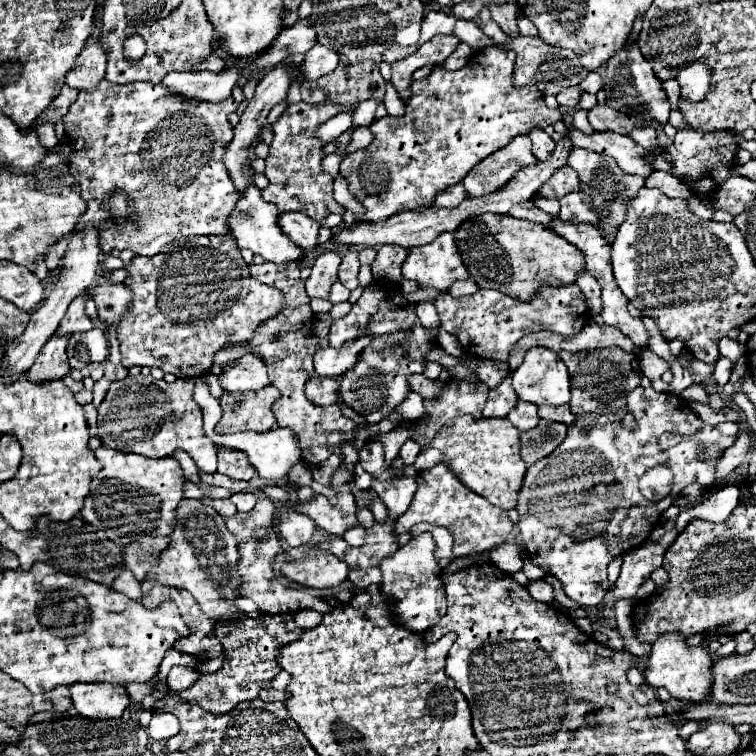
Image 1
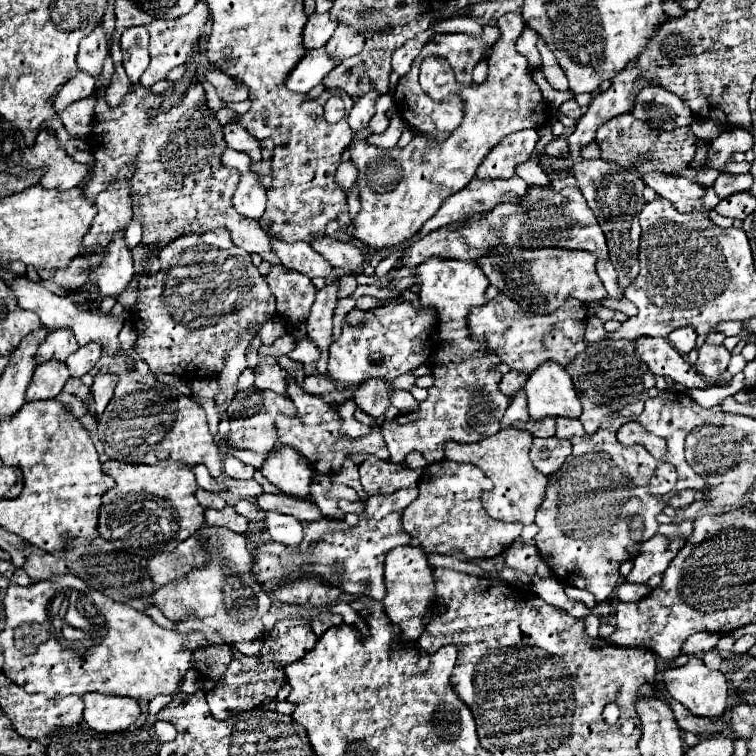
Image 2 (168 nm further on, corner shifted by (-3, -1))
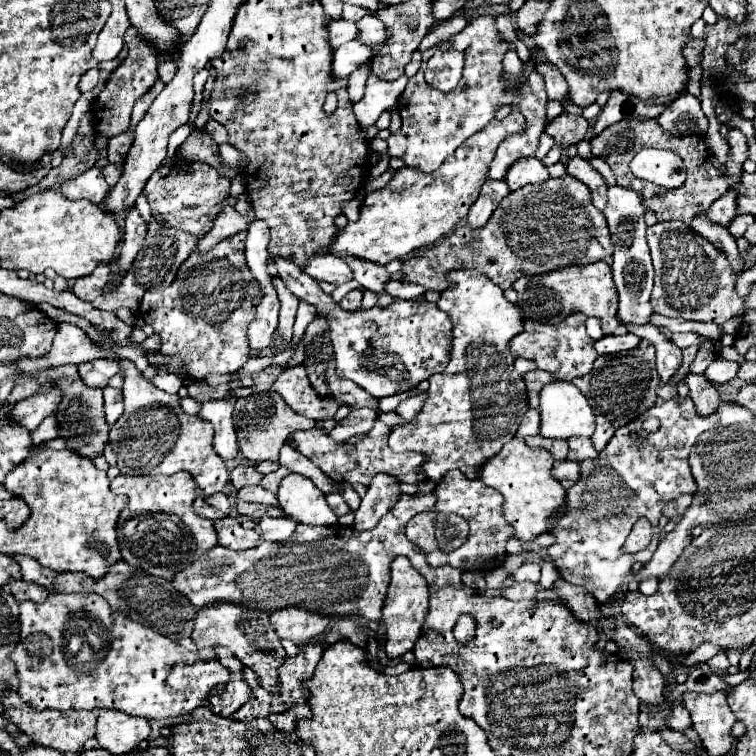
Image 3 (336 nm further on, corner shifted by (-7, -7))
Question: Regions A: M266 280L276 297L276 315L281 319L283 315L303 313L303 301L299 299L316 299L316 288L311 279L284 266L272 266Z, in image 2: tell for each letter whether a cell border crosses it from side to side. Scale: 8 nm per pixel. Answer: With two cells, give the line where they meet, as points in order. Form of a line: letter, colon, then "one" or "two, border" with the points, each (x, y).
A: one

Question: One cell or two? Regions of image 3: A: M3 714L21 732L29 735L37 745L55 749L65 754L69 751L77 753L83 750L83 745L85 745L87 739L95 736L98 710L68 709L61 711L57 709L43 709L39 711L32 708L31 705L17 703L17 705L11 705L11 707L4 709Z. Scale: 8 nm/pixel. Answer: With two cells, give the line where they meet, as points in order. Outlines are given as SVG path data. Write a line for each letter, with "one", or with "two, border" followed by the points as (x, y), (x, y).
A: one

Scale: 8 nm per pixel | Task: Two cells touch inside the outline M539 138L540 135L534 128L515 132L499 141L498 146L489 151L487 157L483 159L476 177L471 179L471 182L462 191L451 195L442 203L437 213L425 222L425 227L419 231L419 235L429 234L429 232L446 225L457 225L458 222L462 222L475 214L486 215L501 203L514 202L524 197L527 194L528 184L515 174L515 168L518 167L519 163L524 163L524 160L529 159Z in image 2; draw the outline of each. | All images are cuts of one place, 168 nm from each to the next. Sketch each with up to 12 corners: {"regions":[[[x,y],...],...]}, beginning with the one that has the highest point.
{"regions":[[[536,128],[504,137],[483,159],[482,179],[514,177],[540,138]],[[517,174],[476,176],[451,195],[419,235],[486,215],[527,194]]]}

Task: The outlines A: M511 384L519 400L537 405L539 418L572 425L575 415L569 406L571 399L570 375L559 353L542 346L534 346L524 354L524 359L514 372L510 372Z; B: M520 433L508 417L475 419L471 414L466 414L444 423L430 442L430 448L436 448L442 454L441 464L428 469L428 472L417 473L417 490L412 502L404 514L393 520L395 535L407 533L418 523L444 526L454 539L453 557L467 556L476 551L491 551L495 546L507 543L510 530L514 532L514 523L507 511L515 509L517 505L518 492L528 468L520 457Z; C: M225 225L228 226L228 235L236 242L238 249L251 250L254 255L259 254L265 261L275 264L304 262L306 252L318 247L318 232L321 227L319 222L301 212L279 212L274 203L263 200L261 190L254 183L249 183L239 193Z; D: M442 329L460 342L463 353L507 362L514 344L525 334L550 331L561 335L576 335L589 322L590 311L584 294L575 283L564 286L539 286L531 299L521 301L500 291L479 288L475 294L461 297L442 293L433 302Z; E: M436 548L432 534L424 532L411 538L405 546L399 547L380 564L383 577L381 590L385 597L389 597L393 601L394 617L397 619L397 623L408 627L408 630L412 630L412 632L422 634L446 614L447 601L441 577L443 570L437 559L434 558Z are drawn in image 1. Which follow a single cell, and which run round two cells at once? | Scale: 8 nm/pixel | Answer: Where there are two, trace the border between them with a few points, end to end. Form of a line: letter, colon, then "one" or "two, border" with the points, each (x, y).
A: two, border (568, 403), (559, 405), (541, 404), (537, 407)
B: two, border (440, 464), (444, 464), (473, 492), (482, 495), (493, 505), (506, 511)
C: two, border (279, 212), (276, 216), (276, 223), (279, 229), (305, 252)
D: one
E: one

